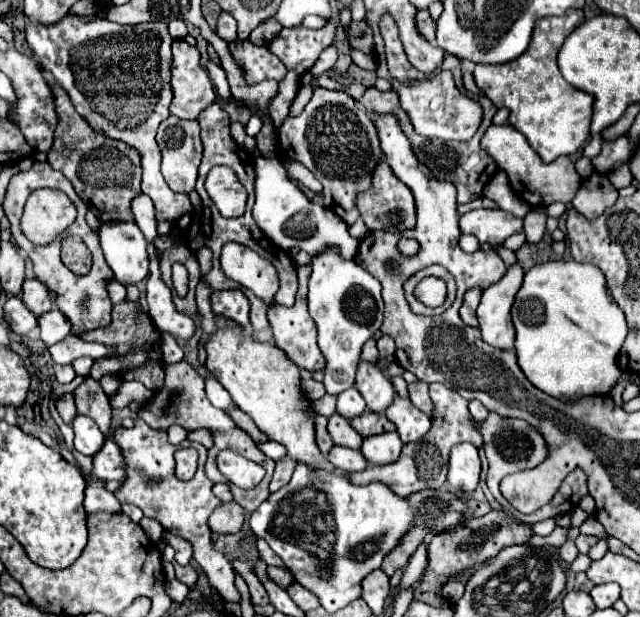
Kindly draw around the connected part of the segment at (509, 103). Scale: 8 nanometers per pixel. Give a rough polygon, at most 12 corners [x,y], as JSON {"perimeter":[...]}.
{"perimeter":[[563,18],[475,82],[541,156],[589,138],[595,98],[559,72]]}

